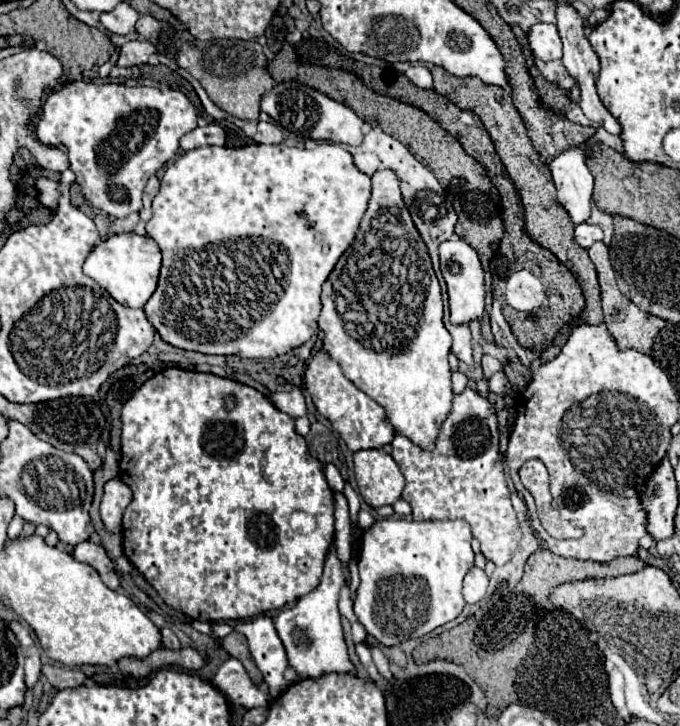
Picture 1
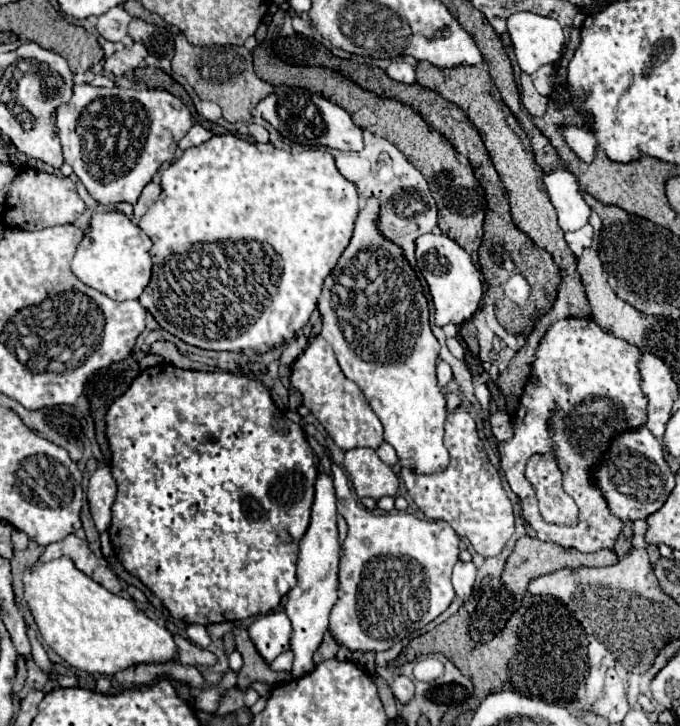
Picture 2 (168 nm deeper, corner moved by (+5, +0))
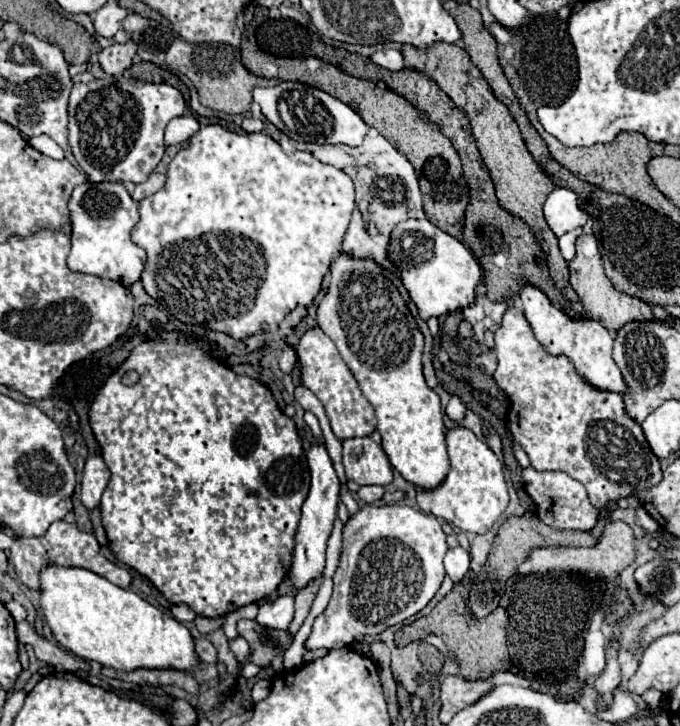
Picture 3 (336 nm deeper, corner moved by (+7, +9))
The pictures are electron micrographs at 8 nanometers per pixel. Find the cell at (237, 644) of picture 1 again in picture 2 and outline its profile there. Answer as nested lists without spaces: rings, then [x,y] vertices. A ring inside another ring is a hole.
[[[236,629],[236,649],[244,657],[244,667],[238,671],[238,687],[246,689],[254,681],[264,681],[268,685],[278,685],[284,681],[290,681],[290,673],[280,673],[272,671],[270,665],[262,659],[262,655],[256,651],[254,643],[250,641],[250,635],[246,629]]]

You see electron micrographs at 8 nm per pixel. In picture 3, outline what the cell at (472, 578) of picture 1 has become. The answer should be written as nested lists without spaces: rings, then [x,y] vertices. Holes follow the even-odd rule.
[[[458,546],[454,550],[448,550],[448,554],[444,558],[444,566],[446,566],[446,574],[452,578],[452,582],[458,584],[464,578],[464,574],[468,572],[468,568],[470,568],[468,550],[464,550],[462,546]]]

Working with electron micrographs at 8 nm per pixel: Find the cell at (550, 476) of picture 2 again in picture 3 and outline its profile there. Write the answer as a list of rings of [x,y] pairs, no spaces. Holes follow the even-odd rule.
[[[516,308],[504,314],[494,350],[498,356],[494,380],[512,400],[508,430],[526,450],[532,468],[562,470],[580,480],[590,488],[596,508],[662,482],[660,460],[650,450],[642,426],[628,416],[624,398],[588,388],[566,356],[548,356]]]

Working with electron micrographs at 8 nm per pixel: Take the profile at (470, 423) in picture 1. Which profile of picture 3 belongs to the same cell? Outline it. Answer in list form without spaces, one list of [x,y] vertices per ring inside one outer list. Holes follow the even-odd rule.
[[[448,430],[446,444],[450,452],[450,472],[444,482],[432,490],[422,490],[416,486],[418,506],[426,514],[444,518],[458,530],[486,534],[508,506],[508,488],[502,462],[498,462],[496,454],[470,430]]]

